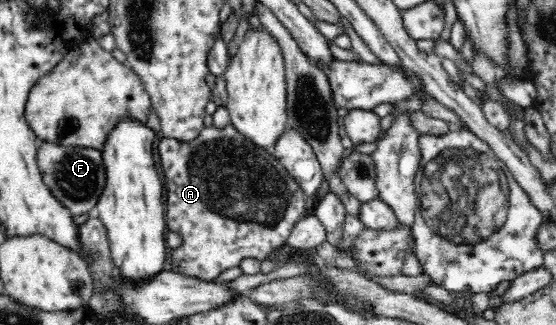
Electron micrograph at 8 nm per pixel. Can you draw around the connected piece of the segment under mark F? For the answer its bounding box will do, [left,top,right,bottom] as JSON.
[37,142,107,216]

